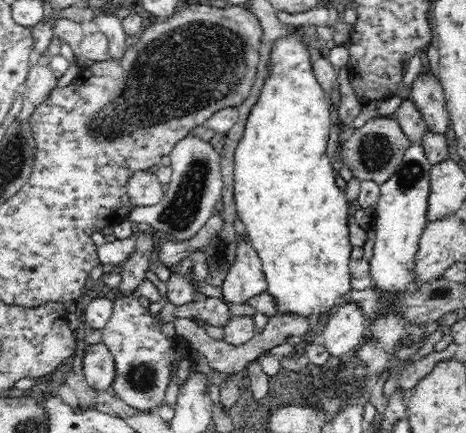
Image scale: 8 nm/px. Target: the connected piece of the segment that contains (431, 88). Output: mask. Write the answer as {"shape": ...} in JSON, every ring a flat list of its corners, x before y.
{"shape":[[425,67,410,89,409,99,419,109,427,129,435,133,447,132,450,127,449,111,446,109,446,98,439,77]]}

